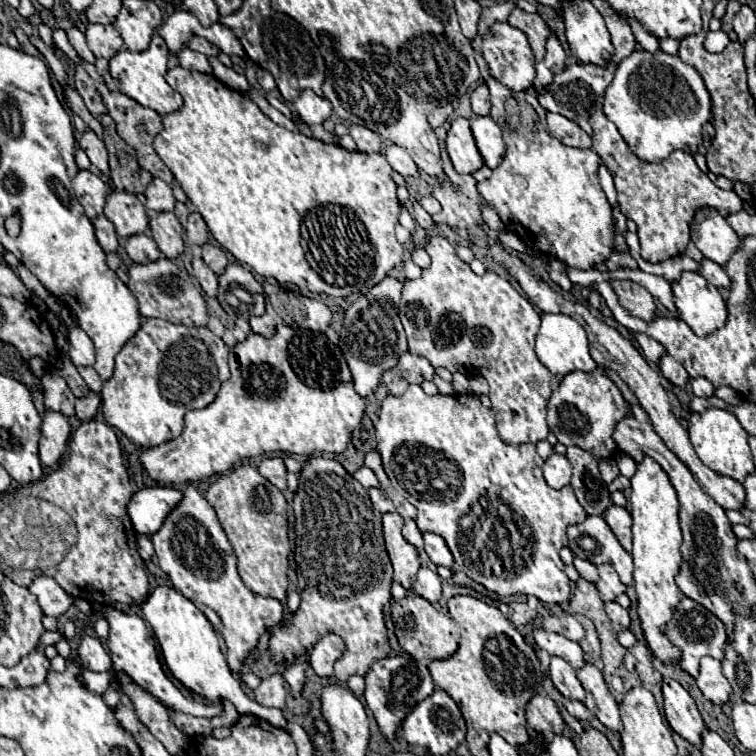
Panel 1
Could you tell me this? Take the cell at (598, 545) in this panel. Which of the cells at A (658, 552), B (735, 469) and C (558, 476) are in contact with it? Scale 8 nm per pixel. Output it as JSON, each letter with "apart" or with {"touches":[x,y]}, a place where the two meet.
{"A":{"touches":[633,567]},"B":"apart","C":"apart"}

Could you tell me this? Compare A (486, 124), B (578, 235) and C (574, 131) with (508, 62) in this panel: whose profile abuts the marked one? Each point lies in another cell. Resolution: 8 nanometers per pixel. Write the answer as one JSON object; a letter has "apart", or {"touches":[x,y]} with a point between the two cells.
{"A":"apart","B":{"touches":[508,86]},"C":"apart"}

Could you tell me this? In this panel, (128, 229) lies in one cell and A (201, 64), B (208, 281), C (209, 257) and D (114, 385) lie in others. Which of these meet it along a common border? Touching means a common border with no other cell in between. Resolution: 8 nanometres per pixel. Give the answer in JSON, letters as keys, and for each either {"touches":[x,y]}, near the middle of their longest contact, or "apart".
{"A":"apart","B":"apart","C":"apart","D":"apart"}

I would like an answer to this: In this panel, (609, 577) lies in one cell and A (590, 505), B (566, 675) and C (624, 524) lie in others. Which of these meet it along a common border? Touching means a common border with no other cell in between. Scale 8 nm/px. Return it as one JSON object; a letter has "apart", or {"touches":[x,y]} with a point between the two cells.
{"A":"apart","B":"apart","C":"apart"}

